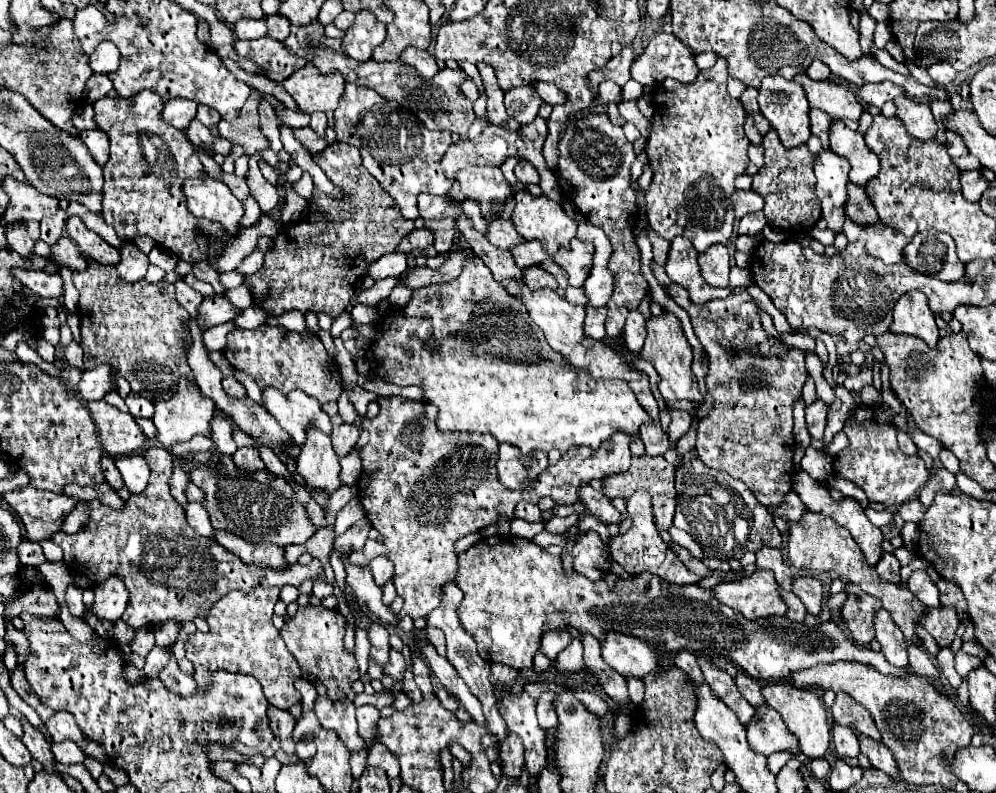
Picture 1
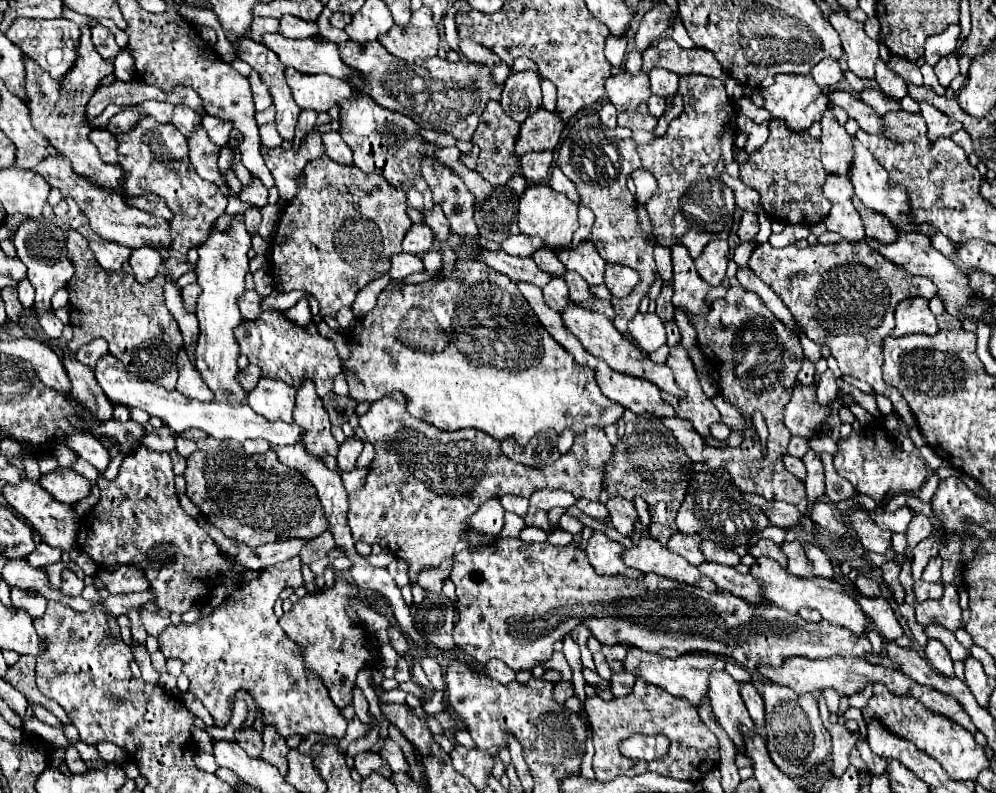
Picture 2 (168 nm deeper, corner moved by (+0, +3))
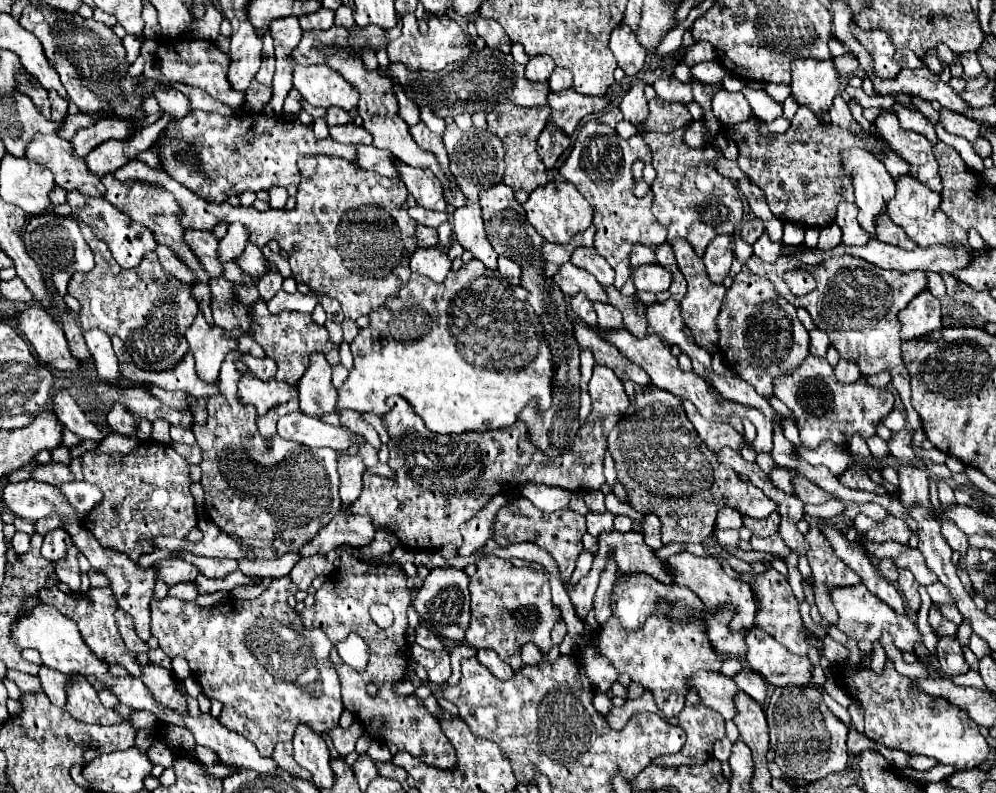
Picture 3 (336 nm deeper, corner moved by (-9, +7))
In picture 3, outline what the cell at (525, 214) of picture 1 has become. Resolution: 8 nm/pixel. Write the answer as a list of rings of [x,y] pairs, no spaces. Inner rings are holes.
[[[548,181],[544,187],[536,187],[528,201],[524,203],[526,209],[526,219],[530,221],[530,225],[546,239],[552,243],[568,243],[576,233],[582,233],[584,229],[588,229],[592,225],[592,207],[586,201],[586,197],[582,193],[576,191],[576,187],[568,181],[564,183],[556,183],[556,181]]]

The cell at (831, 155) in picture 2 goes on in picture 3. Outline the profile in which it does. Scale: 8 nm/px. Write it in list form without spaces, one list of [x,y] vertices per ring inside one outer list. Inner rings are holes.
[[[858,147],[842,151],[842,167],[852,179],[856,205],[860,209],[858,223],[874,235],[874,217],[884,211],[886,201],[894,195],[894,179],[870,151]]]

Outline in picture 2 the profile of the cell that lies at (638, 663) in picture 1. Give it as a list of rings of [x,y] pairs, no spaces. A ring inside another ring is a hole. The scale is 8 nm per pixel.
[[[635,649],[627,655],[625,659],[625,669],[629,673],[633,673],[635,677],[643,677],[647,683],[653,683],[661,689],[665,689],[667,693],[687,699],[693,707],[699,707],[703,697],[707,695],[709,689],[709,675],[713,671],[721,671],[723,669],[723,661],[713,657],[713,655],[681,655],[677,659],[667,659],[667,657],[659,657],[659,655],[645,655],[643,651]]]

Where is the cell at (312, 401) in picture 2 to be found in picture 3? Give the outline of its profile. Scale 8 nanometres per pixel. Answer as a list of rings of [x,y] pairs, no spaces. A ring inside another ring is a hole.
[[[314,353],[310,357],[310,367],[304,373],[304,377],[298,383],[300,391],[300,411],[304,411],[310,417],[322,417],[326,413],[336,411],[336,389],[330,381],[332,369],[326,363],[324,355]]]

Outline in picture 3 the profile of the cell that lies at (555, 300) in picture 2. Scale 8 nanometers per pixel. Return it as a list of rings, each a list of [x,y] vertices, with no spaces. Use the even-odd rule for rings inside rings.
[[[582,293],[570,295],[570,297],[568,297],[568,303],[570,303],[572,311],[574,311],[584,323],[588,323],[590,327],[596,327],[596,313],[594,313],[594,307],[592,307],[590,299],[586,299],[586,295],[582,295]]]

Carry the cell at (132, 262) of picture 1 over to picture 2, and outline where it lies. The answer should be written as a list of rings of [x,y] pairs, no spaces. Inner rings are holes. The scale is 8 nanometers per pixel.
[[[151,247],[135,249],[129,261],[131,261],[131,267],[135,271],[135,279],[141,283],[151,281],[159,273],[159,265],[163,263],[161,255]]]

